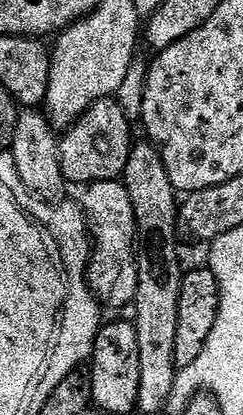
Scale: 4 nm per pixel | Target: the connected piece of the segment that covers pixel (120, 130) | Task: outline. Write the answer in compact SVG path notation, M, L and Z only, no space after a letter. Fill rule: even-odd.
M115 98L98 101L78 122L63 132L60 139L60 160L62 173L69 184L110 182L123 176L134 138L132 139L132 127L128 124L128 115L116 102Z

